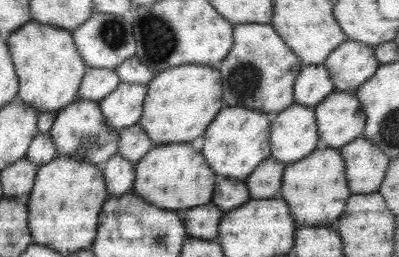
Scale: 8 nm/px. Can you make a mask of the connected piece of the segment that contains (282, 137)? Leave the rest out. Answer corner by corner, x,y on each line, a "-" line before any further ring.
293,103
272,116
271,157
292,164
308,156
318,145
316,115
312,108

